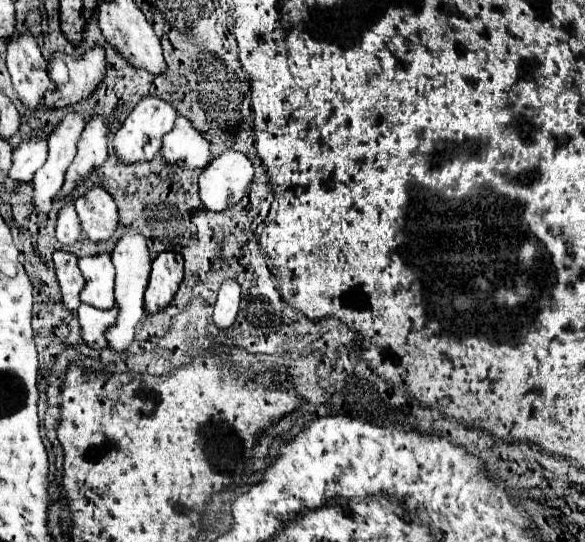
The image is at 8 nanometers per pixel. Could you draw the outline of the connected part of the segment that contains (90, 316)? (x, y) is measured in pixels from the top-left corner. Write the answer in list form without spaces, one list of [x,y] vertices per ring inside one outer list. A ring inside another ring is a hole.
[[[91,305],[79,307],[79,327],[81,327],[81,339],[91,349],[105,349],[107,343],[103,339],[103,331],[115,321],[115,307],[111,311],[99,311]]]

